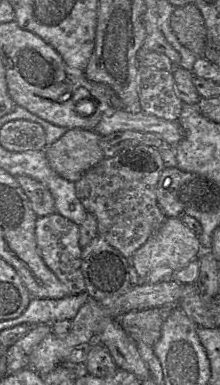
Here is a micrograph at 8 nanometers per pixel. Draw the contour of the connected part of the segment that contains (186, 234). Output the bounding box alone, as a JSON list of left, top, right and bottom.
[130,218,201,284]

